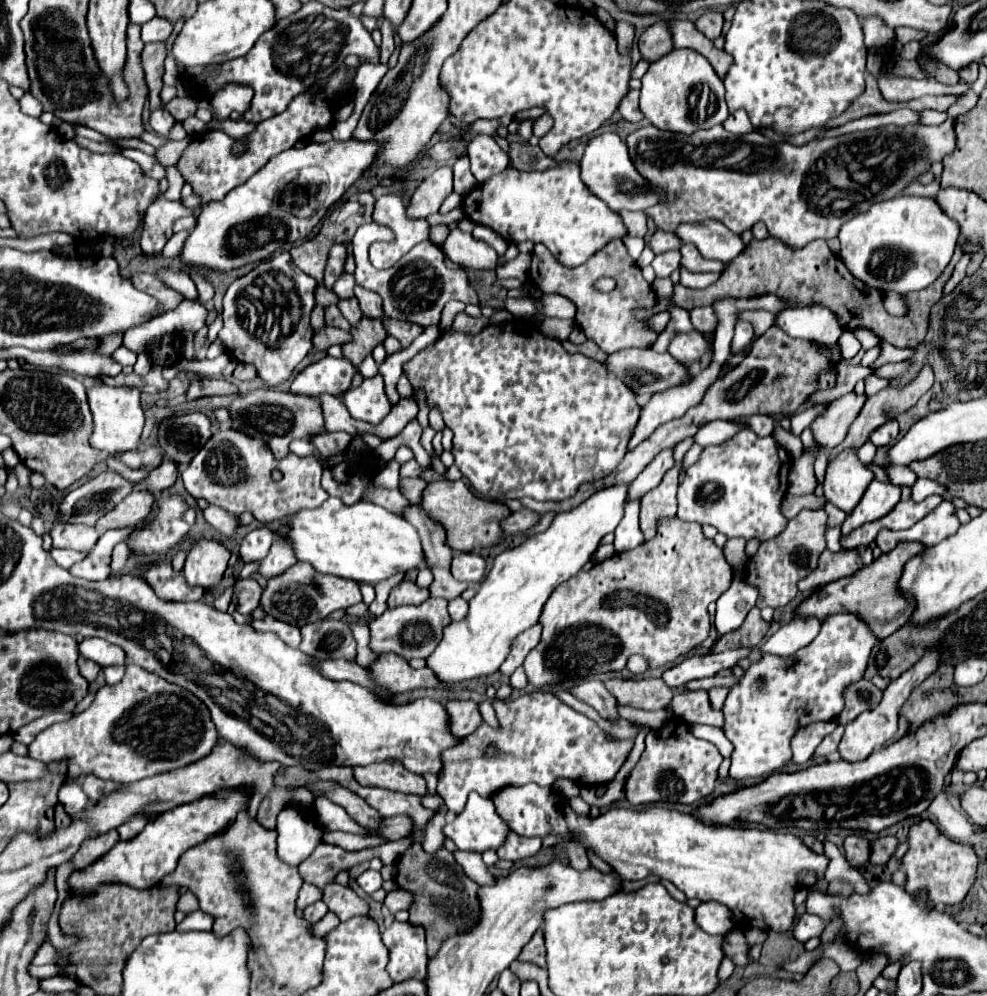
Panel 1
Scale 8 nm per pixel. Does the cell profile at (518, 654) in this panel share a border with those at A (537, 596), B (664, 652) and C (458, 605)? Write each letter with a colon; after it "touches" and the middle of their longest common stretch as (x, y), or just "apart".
A: touches (511, 645)
B: touches (537, 644)
C: apart

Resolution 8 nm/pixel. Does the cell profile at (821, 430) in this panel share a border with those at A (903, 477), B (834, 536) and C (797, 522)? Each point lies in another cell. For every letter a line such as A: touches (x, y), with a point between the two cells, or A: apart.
A: apart
B: apart
C: apart

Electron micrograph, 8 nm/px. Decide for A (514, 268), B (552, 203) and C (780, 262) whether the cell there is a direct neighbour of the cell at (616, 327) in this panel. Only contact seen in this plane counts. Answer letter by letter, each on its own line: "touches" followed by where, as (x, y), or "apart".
A: touches (529, 267)
B: touches (579, 264)
C: touches (644, 308)

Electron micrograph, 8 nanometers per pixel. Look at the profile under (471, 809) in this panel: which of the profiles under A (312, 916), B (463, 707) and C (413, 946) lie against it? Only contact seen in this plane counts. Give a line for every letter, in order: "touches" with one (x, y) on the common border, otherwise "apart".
A: apart
B: apart
C: apart

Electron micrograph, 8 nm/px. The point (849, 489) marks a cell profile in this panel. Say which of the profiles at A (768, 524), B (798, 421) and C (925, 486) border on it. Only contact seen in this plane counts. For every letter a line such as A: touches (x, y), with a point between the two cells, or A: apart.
A: apart
B: apart
C: apart

